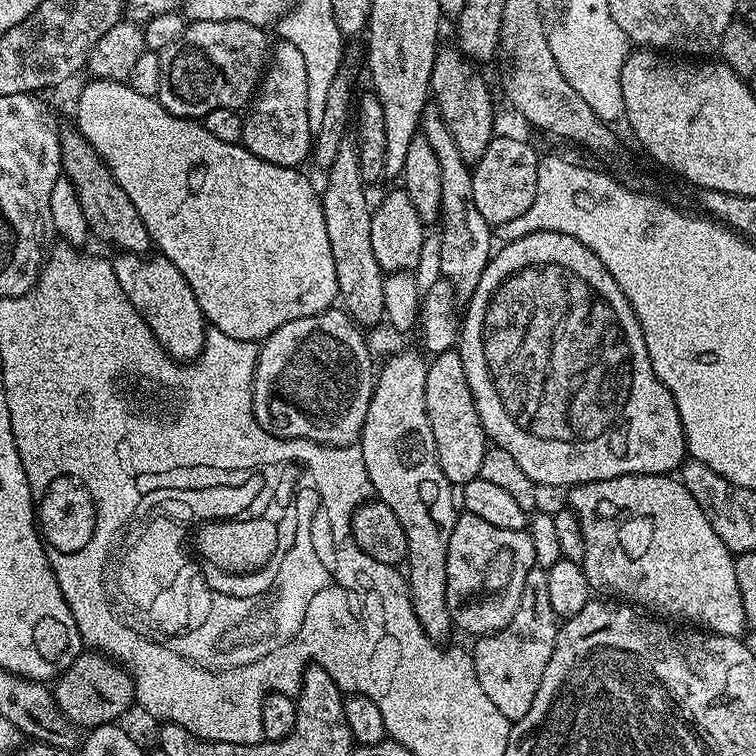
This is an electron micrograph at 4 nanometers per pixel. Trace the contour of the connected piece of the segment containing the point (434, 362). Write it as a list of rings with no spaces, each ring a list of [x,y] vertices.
[[[459,351],[437,352],[427,361],[426,414],[430,418],[430,430],[434,430],[434,446],[442,474],[454,486],[477,479],[482,470],[482,458],[490,446],[484,435],[482,418],[478,418],[478,406],[466,380],[466,366],[462,366]]]

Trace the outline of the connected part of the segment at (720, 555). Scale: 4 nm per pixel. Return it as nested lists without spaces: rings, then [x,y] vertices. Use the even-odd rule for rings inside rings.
[[[671,475],[619,476],[578,484],[567,496],[567,503],[582,526],[582,538],[586,542],[582,563],[593,593],[615,598],[668,622],[685,620],[688,623],[685,625],[719,636],[740,638],[745,635],[746,614],[742,610],[742,594],[734,574],[733,553],[729,552],[722,538],[714,534],[710,518],[702,514],[702,506],[698,506],[694,494],[690,494],[679,479]]]

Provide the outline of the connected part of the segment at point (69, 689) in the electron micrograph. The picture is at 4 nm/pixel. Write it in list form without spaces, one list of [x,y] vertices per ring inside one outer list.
[[[88,650],[55,681],[54,695],[62,714],[73,726],[80,730],[95,730],[103,724],[117,723],[121,719],[119,716],[128,707],[133,707],[136,691],[132,675],[111,656]]]

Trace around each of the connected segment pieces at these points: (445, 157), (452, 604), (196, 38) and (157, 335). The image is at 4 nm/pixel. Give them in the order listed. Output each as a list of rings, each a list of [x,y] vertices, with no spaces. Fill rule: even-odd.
[[[435,106],[425,108],[424,116],[420,119],[419,131],[430,142],[430,146],[433,147],[434,154],[438,157],[438,167],[442,170],[442,206],[440,210],[444,230],[441,229],[440,232],[441,274],[443,279],[451,284],[455,299],[460,302],[466,302],[474,294],[474,290],[482,278],[482,270],[486,270],[489,260],[494,255],[494,247],[492,248],[492,244],[494,245],[494,228],[493,225],[486,222],[486,218],[482,218],[482,214],[478,214],[478,206],[474,206],[472,168],[462,158],[462,153],[458,151],[458,145],[454,143],[454,137],[450,135],[450,130],[446,130],[446,122]]]
[[[461,511],[454,522],[454,534],[450,534],[450,550],[446,550],[446,604],[453,625],[459,631],[461,628],[469,632],[472,638],[501,632],[510,618],[514,618],[514,610],[518,610],[518,602],[524,593],[526,574],[534,567],[534,542],[530,542],[527,531],[498,530],[498,526],[490,526],[490,522],[482,522],[482,518]]]
[[[191,22],[185,27],[184,33],[177,38],[170,46],[164,48],[160,53],[160,61],[162,62],[162,78],[160,79],[159,101],[163,108],[170,114],[175,116],[186,116],[189,118],[202,118],[210,110],[218,110],[219,108],[235,108],[243,109],[245,105],[253,99],[254,93],[257,91],[258,85],[262,79],[262,73],[266,67],[266,61],[270,56],[270,43],[268,44],[269,33],[265,29],[256,26],[250,26],[248,22]]]
[[[126,252],[111,257],[114,278],[134,306],[134,310],[150,326],[154,338],[177,362],[191,362],[204,348],[206,321],[190,290],[190,282],[182,278],[182,270],[174,266],[165,256],[159,254],[137,254]],[[153,255],[153,256],[152,256]]]

